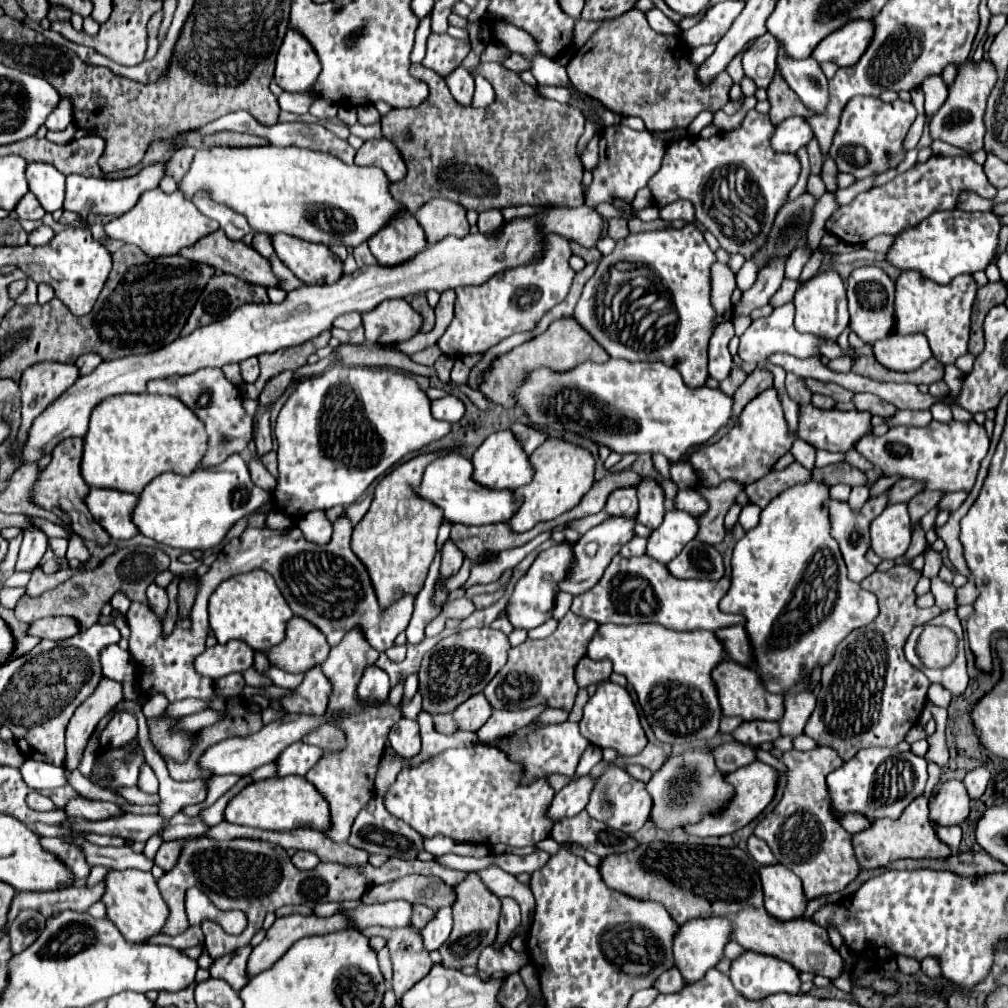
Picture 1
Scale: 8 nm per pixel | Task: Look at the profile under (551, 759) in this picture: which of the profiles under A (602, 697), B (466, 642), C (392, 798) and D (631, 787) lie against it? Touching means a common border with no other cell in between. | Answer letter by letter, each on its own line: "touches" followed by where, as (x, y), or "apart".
A: touches (582, 735)
B: apart
C: touches (523, 767)
D: apart

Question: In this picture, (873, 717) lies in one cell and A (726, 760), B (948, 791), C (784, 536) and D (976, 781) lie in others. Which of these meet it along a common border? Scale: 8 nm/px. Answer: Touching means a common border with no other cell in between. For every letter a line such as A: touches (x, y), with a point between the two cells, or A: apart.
A: apart
B: apart
C: touches (860, 627)
D: apart

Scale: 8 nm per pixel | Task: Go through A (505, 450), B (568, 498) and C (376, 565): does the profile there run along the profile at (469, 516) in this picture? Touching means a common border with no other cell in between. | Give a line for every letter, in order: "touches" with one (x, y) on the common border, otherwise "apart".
A: touches (484, 485)
B: touches (514, 511)
C: touches (419, 484)

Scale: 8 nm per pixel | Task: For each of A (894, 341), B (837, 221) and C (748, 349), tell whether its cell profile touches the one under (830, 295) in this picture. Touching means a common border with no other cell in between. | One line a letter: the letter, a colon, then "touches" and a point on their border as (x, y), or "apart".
A: apart
B: apart
C: touches (807, 332)

